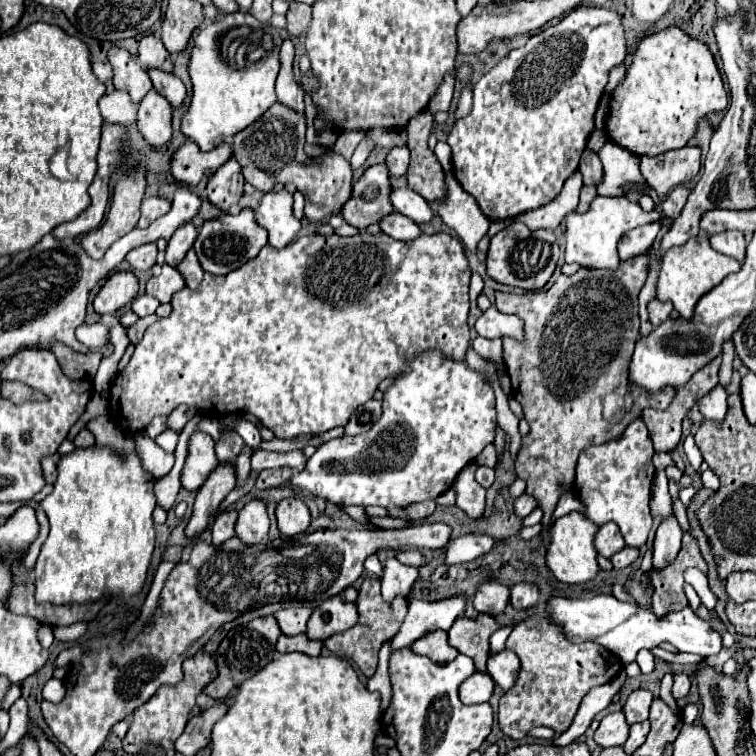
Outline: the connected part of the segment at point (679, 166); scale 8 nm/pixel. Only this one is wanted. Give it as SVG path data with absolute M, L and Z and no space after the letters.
M680 147L656 157L640 155L640 171L650 187L660 197L666 197L674 187L692 181L700 171L700 147Z

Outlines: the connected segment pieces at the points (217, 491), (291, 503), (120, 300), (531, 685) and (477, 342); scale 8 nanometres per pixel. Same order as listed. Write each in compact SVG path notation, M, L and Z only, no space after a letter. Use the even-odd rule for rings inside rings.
M218 465L216 471L208 477L208 481L198 489L192 517L186 525L188 539L200 535L208 527L212 511L218 509L218 505L234 489L234 485L236 485L236 469L232 469L232 465Z
M282 499L276 507L276 519L278 519L278 529L284 535L300 535L306 533L312 521L310 509L306 507L304 501L300 499Z
M118 271L106 279L94 299L94 309L100 315L116 313L138 295L138 279L132 271Z
M528 617L526 621L518 623L510 637L506 639L506 647L514 651L520 657L520 675L516 683L504 694L499 701L498 723L504 735L512 739L522 739L528 735L530 729L534 727L552 727L556 733L562 733L570 727L574 715L578 713L582 697L596 685L608 683L612 677L618 675L620 671L620 661L614 657L614 673L610 665L610 653L604 651L604 647L596 647L594 643L568 643L568 639L562 635L558 625L552 625L550 619L540 619L540 617Z
M478 336L472 341L472 347L482 358L500 365L502 371L506 371L501 339L488 340ZM478 347L482 347L482 349L478 349Z

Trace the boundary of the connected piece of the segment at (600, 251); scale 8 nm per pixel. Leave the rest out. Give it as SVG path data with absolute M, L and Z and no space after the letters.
M596 197L586 213L570 213L566 217L566 263L578 263L586 269L616 269L620 267L618 241L626 231L664 218L652 210L644 212L638 203L626 197Z

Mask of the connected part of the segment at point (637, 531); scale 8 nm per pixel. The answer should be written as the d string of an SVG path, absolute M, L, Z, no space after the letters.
M642 419L632 421L620 439L612 439L604 445L590 447L580 455L576 467L574 491L586 507L586 517L596 525L614 521L628 547L646 545L648 533L652 529L652 515L648 509L650 503L650 485L654 479L654 455L650 433Z

